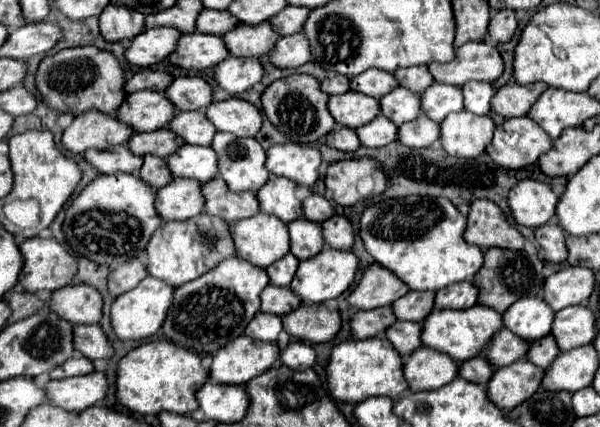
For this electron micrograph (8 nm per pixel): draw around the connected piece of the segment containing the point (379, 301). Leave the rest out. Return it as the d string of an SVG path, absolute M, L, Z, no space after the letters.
M372 263L364 275L358 287L350 293L348 303L354 309L376 309L392 305L396 299L406 295L410 289L404 285L394 273L378 263Z

